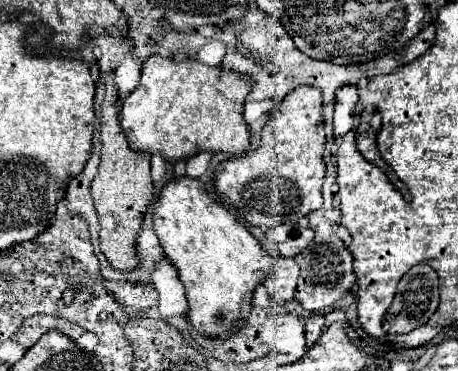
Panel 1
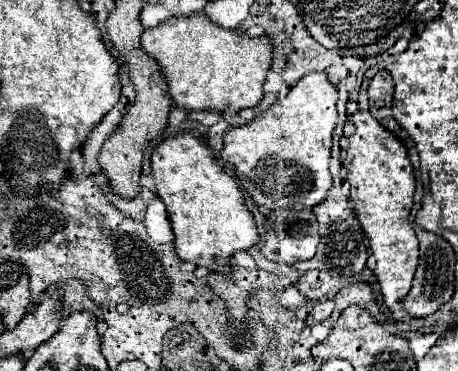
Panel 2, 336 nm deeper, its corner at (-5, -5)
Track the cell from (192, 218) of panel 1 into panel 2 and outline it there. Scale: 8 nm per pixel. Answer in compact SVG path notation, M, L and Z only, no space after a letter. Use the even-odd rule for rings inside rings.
M180 133L156 145L152 177L174 229L176 253L184 263L216 273L230 267L236 251L248 251L260 243L254 217L242 203L238 183L216 163L208 143L194 133Z

